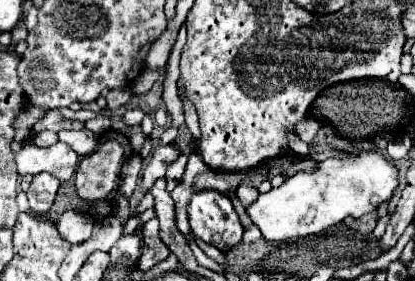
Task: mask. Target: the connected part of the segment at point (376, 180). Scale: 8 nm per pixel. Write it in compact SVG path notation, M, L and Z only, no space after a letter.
M359 152L349 160L329 158L319 162L317 170L297 172L287 178L279 188L271 188L247 208L249 218L261 228L265 240L287 240L307 234L319 234L321 230L341 222L347 216L359 218L381 202L391 198L397 188L397 170L377 152Z

